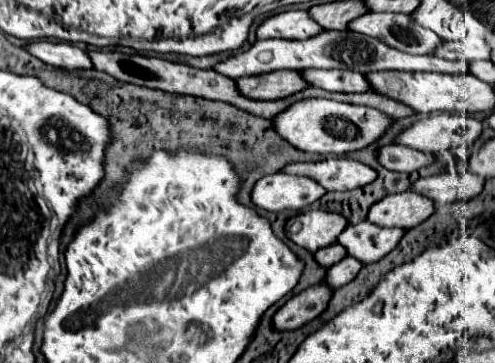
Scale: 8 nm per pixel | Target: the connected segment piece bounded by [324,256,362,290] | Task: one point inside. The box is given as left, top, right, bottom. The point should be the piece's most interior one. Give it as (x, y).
(341, 273)

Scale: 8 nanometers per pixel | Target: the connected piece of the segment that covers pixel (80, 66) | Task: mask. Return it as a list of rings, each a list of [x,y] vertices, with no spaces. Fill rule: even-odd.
[[[40,40],[40,42],[26,46],[26,50],[30,54],[34,54],[36,58],[40,58],[42,62],[56,66],[56,68],[64,68],[64,70],[90,70],[90,68],[94,68],[90,56],[74,44]]]

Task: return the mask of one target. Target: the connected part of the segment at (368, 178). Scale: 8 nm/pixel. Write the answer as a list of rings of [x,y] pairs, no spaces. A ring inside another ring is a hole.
[[[328,158],[322,162],[304,162],[288,164],[282,172],[286,174],[304,174],[320,182],[328,192],[332,190],[354,190],[376,180],[376,170],[352,160],[352,158]]]

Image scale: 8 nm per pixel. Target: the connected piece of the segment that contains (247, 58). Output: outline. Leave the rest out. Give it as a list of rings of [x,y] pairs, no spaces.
[[[328,30],[308,40],[258,40],[250,50],[236,54],[214,66],[216,72],[228,78],[258,76],[276,70],[306,70],[306,68],[344,68],[362,74],[376,70],[408,70],[408,72],[444,72],[444,74],[468,74],[466,62],[450,62],[438,56],[414,56],[382,44],[376,38],[346,30]]]

